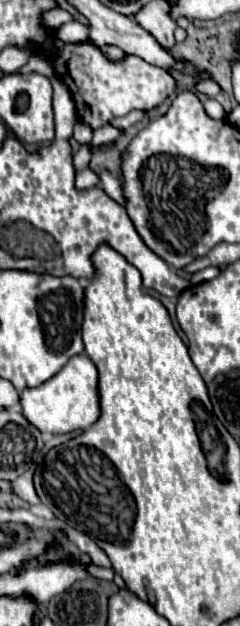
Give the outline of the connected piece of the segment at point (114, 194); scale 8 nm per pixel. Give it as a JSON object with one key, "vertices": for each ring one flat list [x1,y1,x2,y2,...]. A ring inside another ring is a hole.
{"vertices":[[105,169,105,171,101,171,101,187,103,187,103,191,105,191,111,199,115,199,117,203,125,205,123,195,121,195,121,185,119,185,119,179,117,179,117,177,113,177,107,169]]}

